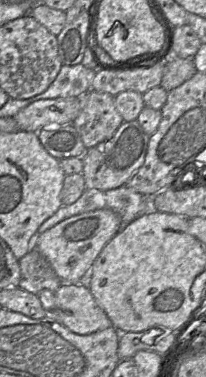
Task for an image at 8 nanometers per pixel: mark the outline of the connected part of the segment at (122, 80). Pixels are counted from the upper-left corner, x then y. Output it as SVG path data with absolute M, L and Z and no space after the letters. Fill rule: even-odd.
M165 62L149 68L139 68L126 71L97 70L91 89L109 93L112 96L123 91L136 91L144 94L151 88L160 86L164 74Z

